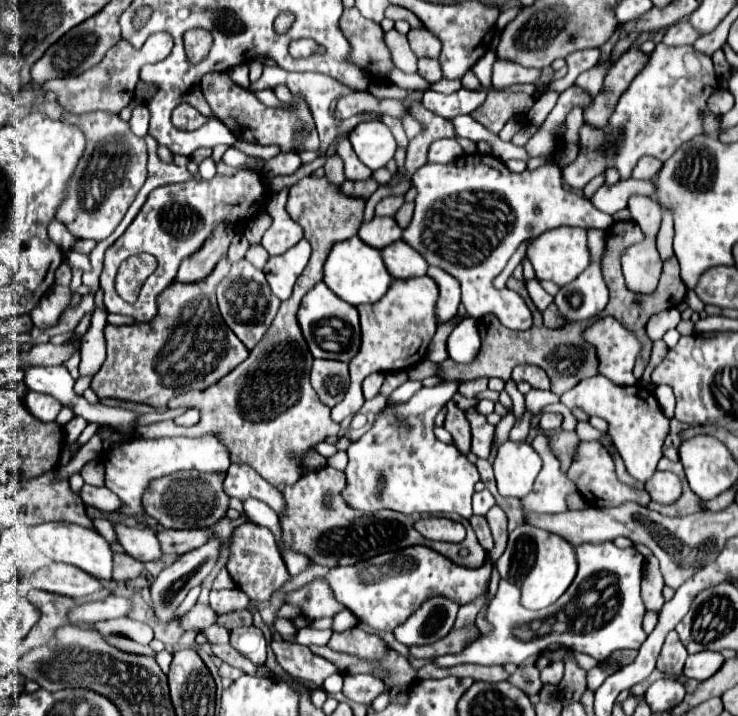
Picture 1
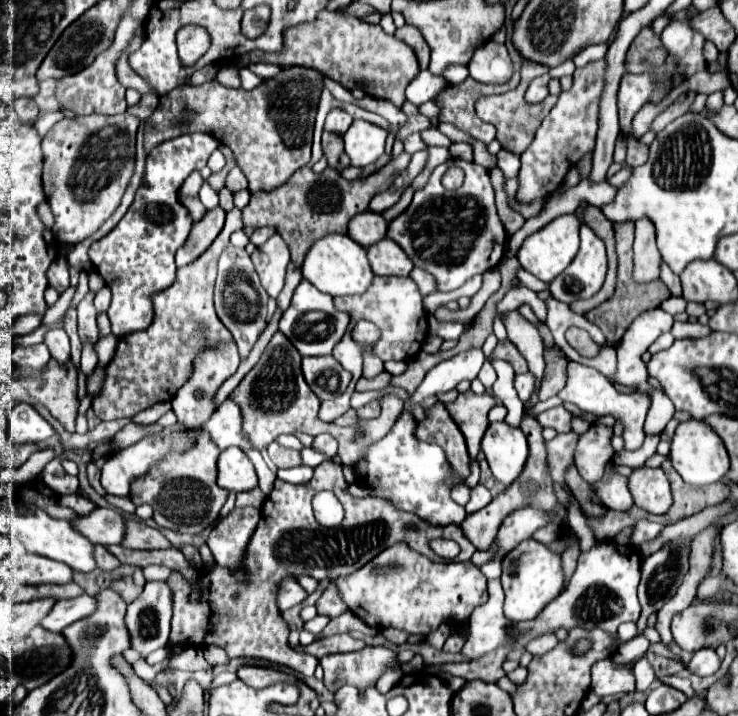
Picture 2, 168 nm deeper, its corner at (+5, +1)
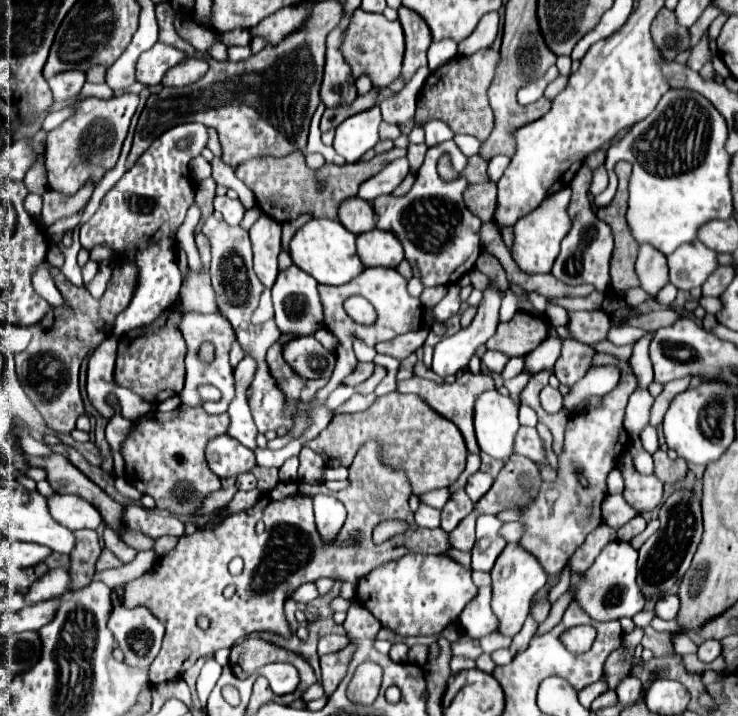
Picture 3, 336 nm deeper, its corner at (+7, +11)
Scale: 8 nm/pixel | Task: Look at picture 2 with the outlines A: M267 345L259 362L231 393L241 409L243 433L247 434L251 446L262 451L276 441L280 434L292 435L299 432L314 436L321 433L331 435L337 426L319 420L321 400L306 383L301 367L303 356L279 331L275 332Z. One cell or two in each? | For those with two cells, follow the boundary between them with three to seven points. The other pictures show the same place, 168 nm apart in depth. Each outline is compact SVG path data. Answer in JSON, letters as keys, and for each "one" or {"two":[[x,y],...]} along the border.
{"A":"one"}

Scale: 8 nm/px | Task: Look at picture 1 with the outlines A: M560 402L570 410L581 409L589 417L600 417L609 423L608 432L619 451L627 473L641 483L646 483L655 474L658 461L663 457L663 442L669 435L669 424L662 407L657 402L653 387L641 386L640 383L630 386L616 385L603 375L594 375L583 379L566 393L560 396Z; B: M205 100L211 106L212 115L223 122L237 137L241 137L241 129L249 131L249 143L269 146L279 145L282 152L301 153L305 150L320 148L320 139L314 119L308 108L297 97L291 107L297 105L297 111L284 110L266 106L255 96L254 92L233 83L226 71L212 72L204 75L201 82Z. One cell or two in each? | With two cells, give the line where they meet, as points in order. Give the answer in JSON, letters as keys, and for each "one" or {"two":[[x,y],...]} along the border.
{"A":"one","B":"one"}

